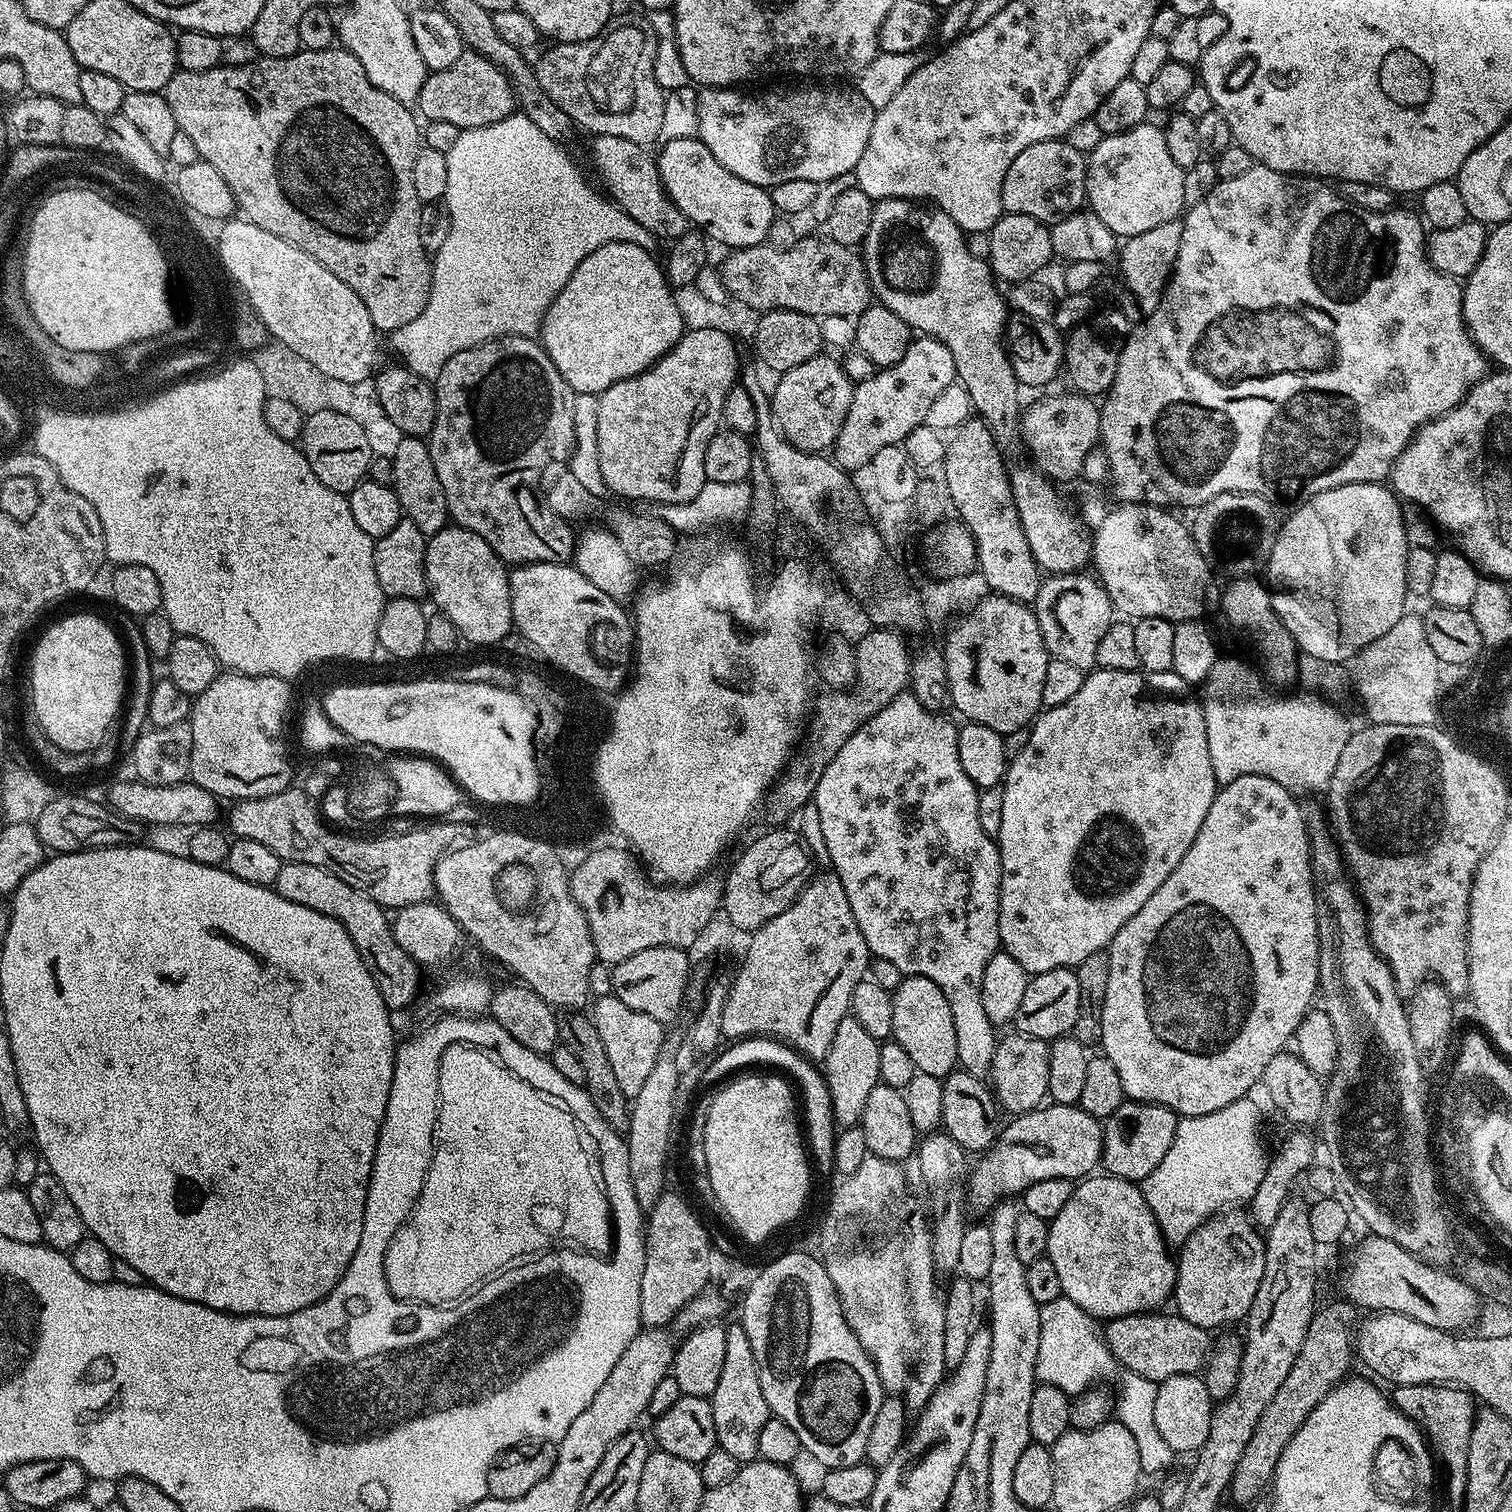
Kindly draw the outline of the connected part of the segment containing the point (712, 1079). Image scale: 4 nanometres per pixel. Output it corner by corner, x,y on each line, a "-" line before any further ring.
747,1037
728,1047
730,1047
728,1050
723,1049
716,1057
713,1057
708,1062
710,1064
702,1074
703,1084
712,1086
718,1081
718,1083
721,1083
731,1074
747,1069
744,1067
754,1064
762,1063
778,1067
775,1069
788,1075
795,1082
799,1093
800,1090
802,1092
802,1094
800,1093
800,1098
802,1101
804,1132
815,1169
817,1166
820,1171
831,1173
833,1171
834,1142
836,1141
838,1125
834,1118
832,1103
830,1102
830,1090
819,1067
804,1056
803,1053
797,1052
790,1044
773,1037

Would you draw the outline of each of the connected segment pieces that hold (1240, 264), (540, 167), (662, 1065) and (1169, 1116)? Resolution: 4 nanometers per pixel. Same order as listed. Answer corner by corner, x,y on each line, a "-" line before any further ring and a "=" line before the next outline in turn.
1253,163
1246,174
1239,178
1217,179
1216,185
1197,202
1189,207
1182,216
1182,246
1178,246
1176,265
1172,267
1172,276
1164,290
1162,302
1158,302
1158,310
1150,314
1150,318
1143,324
1137,324
1129,331
1128,339
1124,341
1124,349
1118,358
1118,374
1114,378
1111,388
1108,389
1100,408
1100,444
1108,455
1108,470
1111,483
1116,483
1117,501
1130,504
1155,504
1157,506
1173,506
1181,504
1184,508
1195,510
1205,504
1210,498
1218,498
1223,492
1249,492
1258,494
1262,498
1275,502
1277,505
1299,506
1312,496
1322,494
1331,488
1343,484
1379,484
1387,481
1392,475
1394,462
1406,450
1416,431
1424,424
1437,420
1454,406
1458,406
1466,398
1469,390
1484,379
1490,372
1490,361
1484,351
1472,340
1468,327
1464,324
1464,289
1461,281
1455,276
1442,274
1428,260
1426,247
1426,225
1415,211
1403,212
1399,206
1386,212
1371,212
1362,210
1356,204
1344,199
1339,191
1336,192
1323,179
1294,176
1290,172
1275,172
1265,164
=
513,114
494,122
490,126
478,126
477,128
466,128
461,131
458,142
450,146
446,154
446,194
442,201
443,207
448,207
448,233
444,236
444,241
440,244
440,249
434,252
432,260
432,285
430,286
430,298
426,302
426,310
414,318
414,322
406,322
398,330
390,333
392,348
401,356
403,367
408,368
414,374
418,374
424,380
435,381
438,374
442,374
442,366
454,358
462,350
470,350
474,346
483,344
486,340
495,340
498,336
531,336
535,337
540,331
544,315
549,306
558,298
562,286
570,282
570,274
578,270
582,258
586,254
594,254
598,246
608,244
611,240
629,240
635,244
641,243
645,239
646,233
630,214
623,212
617,204
603,191
594,189
588,185
588,180
576,169
576,164
572,161
572,156
567,152
565,145
554,138
546,138
530,118
523,114
=
662,1054
658,1062
654,1062
654,1070
650,1072
650,1078
642,1085
642,1090
631,1097
630,1111
628,1113
628,1128
626,1131
626,1143
628,1157
630,1158
630,1182
634,1186
634,1198
638,1198
640,1211
647,1214
658,1202
658,1198
666,1191
664,1184
668,1176
664,1171
668,1168
668,1151
672,1148
672,1123
676,1120
676,1095
680,1092
680,1064
669,1054
=
1128,1100
1114,1110
1114,1114
1103,1121
1104,1145
1102,1146
1102,1168
1107,1175
1117,1176
1123,1180
1143,1182
1166,1158
1166,1150
1170,1150
1170,1142
1174,1142
1177,1115
1161,1104
1143,1104
1137,1100

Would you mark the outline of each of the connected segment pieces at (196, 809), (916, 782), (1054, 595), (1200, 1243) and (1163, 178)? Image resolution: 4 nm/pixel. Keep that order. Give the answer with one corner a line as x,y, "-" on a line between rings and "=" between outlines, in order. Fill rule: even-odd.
135,778
120,780
108,792
106,803
112,811
124,816
127,820
135,820
141,825
147,824
181,824
184,830
201,826
212,826
221,819
221,801
210,790
202,790
202,786
185,782
174,786
154,786
=
905,690
901,696
893,700
882,710
878,710
865,724
860,726
853,736
846,738
846,746
834,754
830,766
822,774
816,787
814,802
818,806
818,822
822,822
822,834
826,837
826,847
831,860
831,871
842,882
842,890
846,890
846,899
850,901
850,910
854,914
854,922
858,922
858,930
862,930
862,938
866,938
869,953
875,959
888,959
898,966
904,976
921,976
930,978
942,994
946,994
946,1002
950,1002
950,1014
954,1014
954,1039
958,1045
956,1055
959,1067
965,1072
981,1078
987,1077
992,1071
992,1059
998,1043
997,1025
986,1018
986,1010
982,1007
982,974
986,974
986,962
1001,951
1000,943
1000,883
1002,882
1002,862
1000,846
993,837
982,830
982,822
978,822
978,798
980,792
974,782
962,770
962,758
958,758
958,728
947,720
947,715
926,710
922,702
=
1084,572
1049,575
1040,585
1034,611
1051,659
1078,666
1085,674
1096,668
1098,645
1114,622
1114,609
1104,585
1095,575
=
1225,1210
1211,1216
1205,1224
1200,1224
1190,1238
1179,1249
1176,1266
1176,1286
1174,1289
1175,1311
1186,1322
1194,1322
1194,1326
1202,1326
1209,1330
1220,1328
1223,1324
1232,1324
1235,1320
1243,1321
1254,1302
1254,1294
1258,1294
1258,1286
1266,1270
1266,1243
1261,1229
1252,1222
1252,1217
1244,1210
=
1145,122
1134,126
1134,130
1105,136
1098,143
1097,148
1086,156
1087,207
1094,214
1098,214
1098,218
1102,218
1102,222
1106,222
1106,226
1110,226
1110,230
1118,238
1143,234
1153,226
1162,226
1162,222
1177,219
1186,208
1186,203
1184,204
1185,169
1180,168
1178,162
1174,162
1174,158
1170,155
1170,150
1166,147
1163,127
1159,123
1157,125
1152,123

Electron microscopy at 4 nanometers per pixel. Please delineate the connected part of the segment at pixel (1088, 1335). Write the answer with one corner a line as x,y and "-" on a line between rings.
1060,1296
1054,1302
1040,1305
1040,1337
1036,1378
1039,1383
1058,1386
1070,1398
1076,1398
1099,1380
1108,1380
1118,1372
1114,1354
1104,1341
1101,1325
1086,1310

